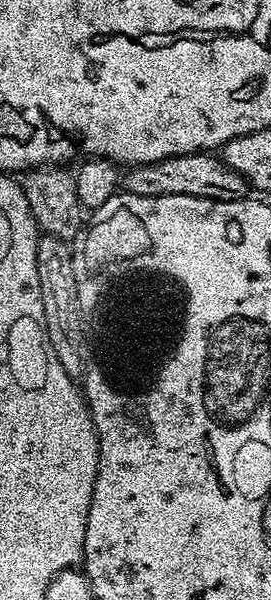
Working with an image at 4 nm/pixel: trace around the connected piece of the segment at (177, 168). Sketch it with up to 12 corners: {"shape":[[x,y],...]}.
{"shape":[[194,152],[128,167],[138,196],[242,200],[244,176]]}

